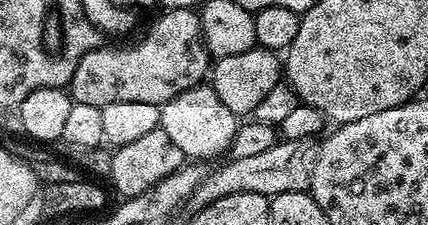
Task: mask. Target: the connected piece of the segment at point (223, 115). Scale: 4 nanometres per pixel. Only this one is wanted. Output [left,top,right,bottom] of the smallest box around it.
[160,82,238,162]

